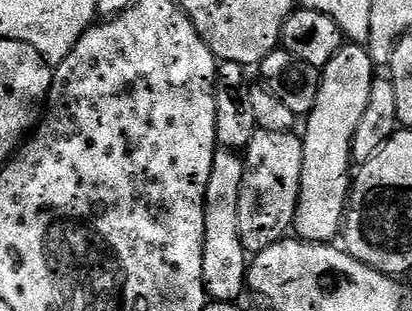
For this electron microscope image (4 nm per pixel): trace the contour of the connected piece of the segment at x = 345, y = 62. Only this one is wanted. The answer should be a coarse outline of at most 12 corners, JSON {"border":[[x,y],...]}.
{"border":[[359,43],[321,70],[302,130],[295,234],[341,234],[374,64]]}

